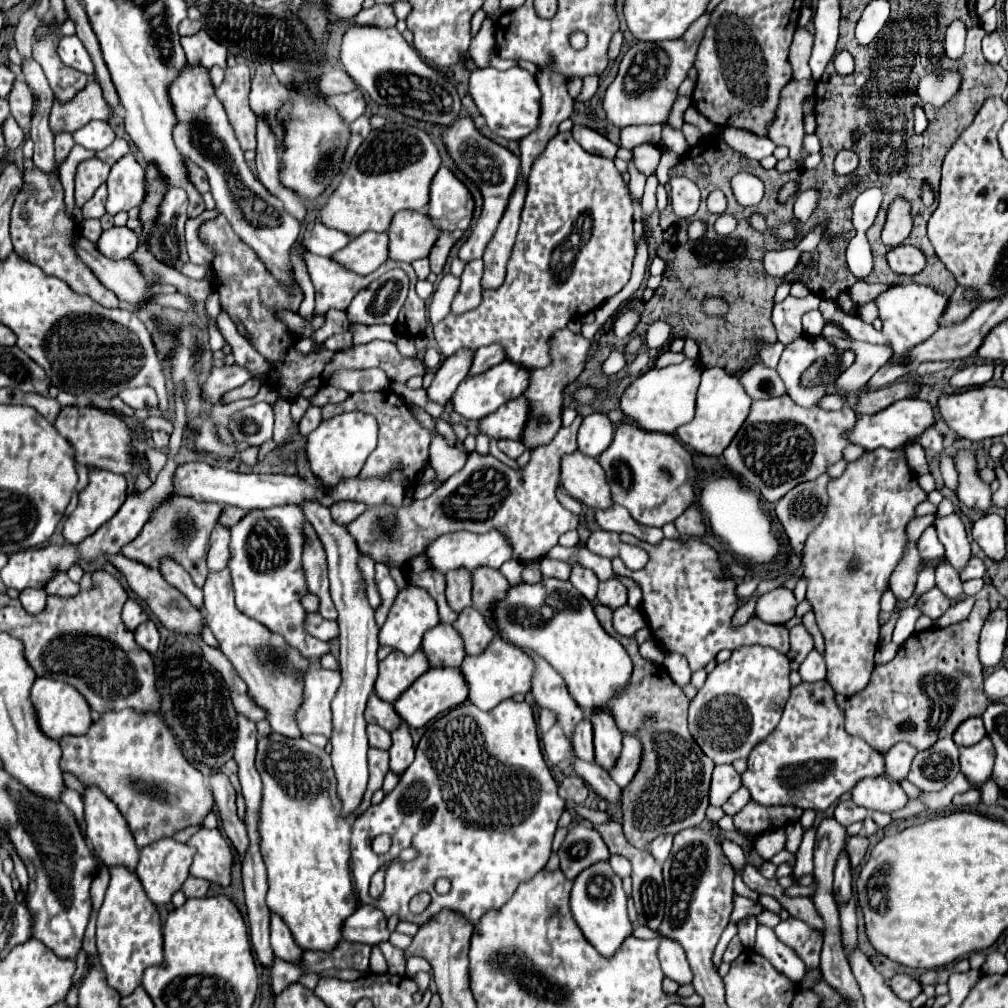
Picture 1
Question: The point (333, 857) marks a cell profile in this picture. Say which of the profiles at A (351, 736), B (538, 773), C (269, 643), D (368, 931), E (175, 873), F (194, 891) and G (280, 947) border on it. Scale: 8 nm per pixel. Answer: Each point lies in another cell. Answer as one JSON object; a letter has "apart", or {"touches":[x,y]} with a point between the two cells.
{"A":{"touches":[336,790]},"B":{"touches":[349,864]},"C":{"touches":[286,736]},"D":{"touches":[344,920]},"E":"apart","F":"apart","G":{"touches":[288,928]}}

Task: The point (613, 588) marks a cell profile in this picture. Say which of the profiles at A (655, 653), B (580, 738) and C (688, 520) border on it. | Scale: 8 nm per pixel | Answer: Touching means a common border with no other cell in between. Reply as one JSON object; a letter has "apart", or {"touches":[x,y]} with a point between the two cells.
{"A":"apart","B":"apart","C":"apart"}

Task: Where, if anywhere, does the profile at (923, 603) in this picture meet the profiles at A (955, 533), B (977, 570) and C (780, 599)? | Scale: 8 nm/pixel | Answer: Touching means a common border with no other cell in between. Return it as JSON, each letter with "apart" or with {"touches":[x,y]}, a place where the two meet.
{"A":"apart","B":"apart","C":"apart"}

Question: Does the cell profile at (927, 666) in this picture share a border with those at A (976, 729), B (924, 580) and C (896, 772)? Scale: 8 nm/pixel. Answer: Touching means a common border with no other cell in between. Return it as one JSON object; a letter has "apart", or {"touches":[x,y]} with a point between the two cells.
{"A":{"touches":[964,722]},"B":"apart","C":{"touches":[903,742]}}

